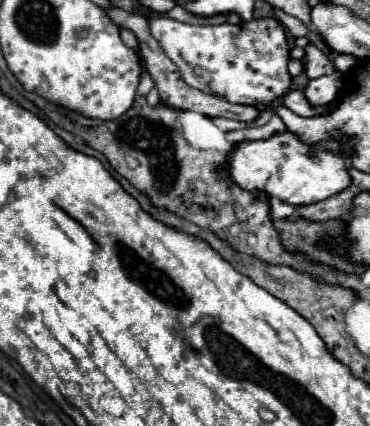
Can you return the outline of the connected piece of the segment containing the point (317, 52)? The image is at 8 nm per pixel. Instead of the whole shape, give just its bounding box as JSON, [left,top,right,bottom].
[304,46,336,78]

